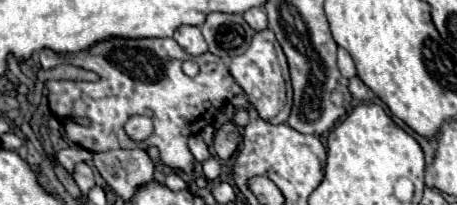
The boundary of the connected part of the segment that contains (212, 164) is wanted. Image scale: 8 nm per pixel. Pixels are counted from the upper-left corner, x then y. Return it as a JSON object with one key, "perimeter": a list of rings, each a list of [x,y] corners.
{"perimeter":[[[211,155],[209,159],[203,161],[203,173],[205,173],[205,177],[207,177],[209,181],[217,179],[217,175],[221,173],[221,165],[219,165],[219,161],[217,161],[215,155]]]}

